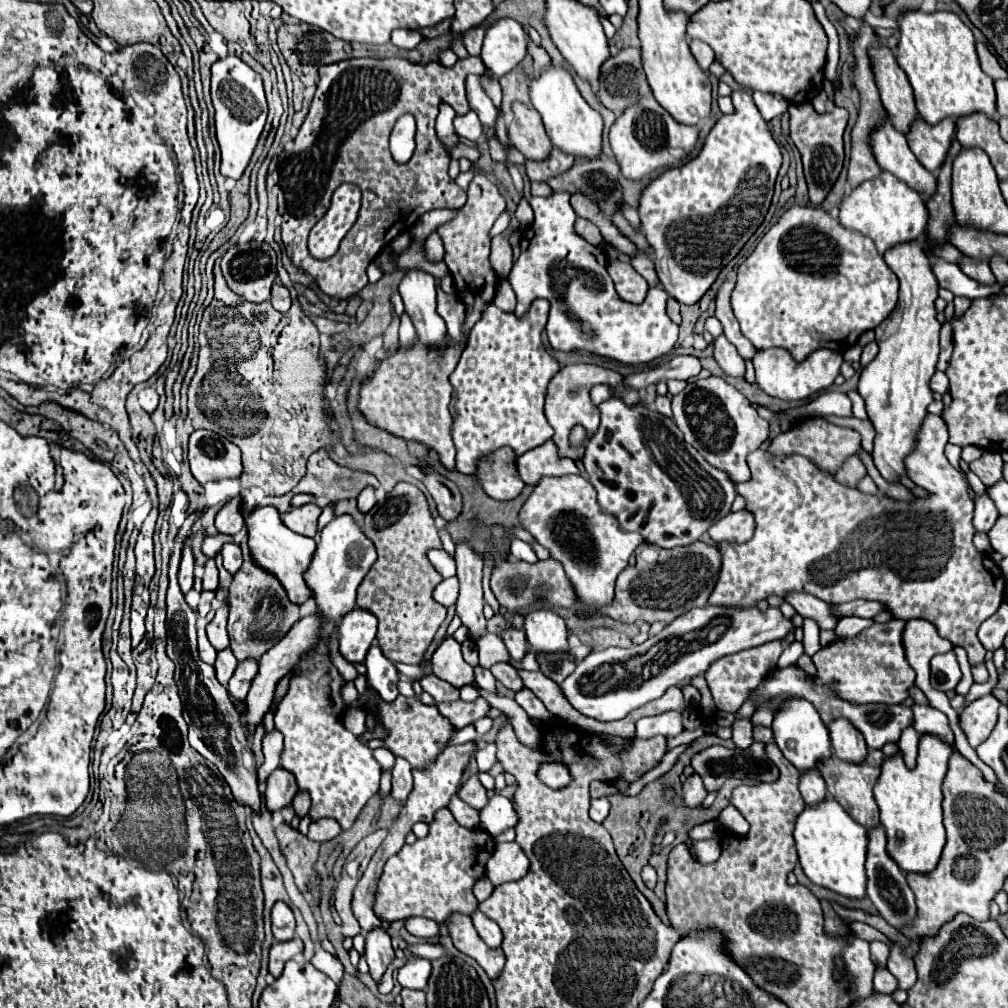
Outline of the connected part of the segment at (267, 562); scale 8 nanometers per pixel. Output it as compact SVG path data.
M245 507L243 513L245 513L247 531L249 531L249 549L251 549L253 563L263 571L271 573L283 585L291 603L295 605L305 603L309 599L309 589L305 585L303 571L309 567L309 561L315 553L315 541L287 529L275 507L255 507L255 509Z

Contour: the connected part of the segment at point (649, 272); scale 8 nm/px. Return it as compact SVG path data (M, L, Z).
M637 251L637 253L631 257L631 265L633 265L633 269L635 269L641 277L645 277L645 281L649 283L649 287L657 287L657 285L659 285L659 283L657 283L657 275L655 275L655 267L653 267L653 261L651 261L645 253Z

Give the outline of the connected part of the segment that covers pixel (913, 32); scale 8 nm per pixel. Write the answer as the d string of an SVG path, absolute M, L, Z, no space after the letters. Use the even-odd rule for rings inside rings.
M921 9L905 11L899 15L899 45L897 63L909 77L913 87L915 105L927 123L939 123L945 117L959 119L983 111L997 119L993 79L979 67L975 53L975 39L971 29L951 11L923 13Z

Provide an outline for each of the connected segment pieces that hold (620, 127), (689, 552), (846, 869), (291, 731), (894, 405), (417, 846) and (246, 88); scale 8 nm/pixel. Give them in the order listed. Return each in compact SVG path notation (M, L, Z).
M643 97L631 107L623 111L621 117L615 119L609 131L609 143L615 153L615 159L621 167L621 173L627 179L639 181L643 175L663 169L665 165L675 165L671 149L691 151L697 143L699 127L689 127L677 123L657 101L655 97Z
M701 541L675 549L663 549L645 543L637 549L637 563L619 573L613 603L601 605L597 607L597 611L621 623L635 623L635 621L671 623L675 617L689 611L691 607L707 605L713 585L717 583L719 567L721 567L721 555L717 553L717 547L705 545Z
M827 797L815 805L805 805L801 815L795 819L793 837L799 863L815 885L827 887L845 897L865 897L867 829L859 825L835 799Z
M323 625L319 645L301 655L293 667L289 689L283 699L275 703L273 719L275 729L285 739L279 767L295 775L299 791L309 793L311 821L331 817L345 831L351 829L365 803L379 791L381 765L375 761L369 745L343 727L341 717L347 703L341 697L341 685L345 685L345 679L329 659L329 637L331 631Z
M907 241L905 245L895 245L883 257L899 279L901 323L897 331L887 335L885 339L885 325L879 325L875 329L879 353L861 371L857 391L865 399L867 415L875 427L873 463L887 481L897 481L899 475L905 475L903 461L907 453L913 451L917 429L927 415L927 405L933 401L929 379L935 373L935 363L939 355L941 323L937 321L935 311L939 285L931 271L931 259L925 253L921 241Z
M439 809L429 825L429 835L423 839L417 839L413 845L403 845L399 853L387 859L383 867L383 875L379 877L379 885L375 891L373 901L373 913L379 919L385 919L389 923L407 919L413 915L433 919L437 923L443 923L449 913L465 913L473 915L473 909L477 907L477 899L473 895L475 881L485 873L485 861L493 853L493 839L481 831L481 829L463 829L449 813L449 809Z
M233 55L215 61L211 71L211 97L215 105L217 141L221 147L221 175L239 179L249 165L249 159L265 125L267 101L263 93L263 83L259 73L255 73L247 63Z

